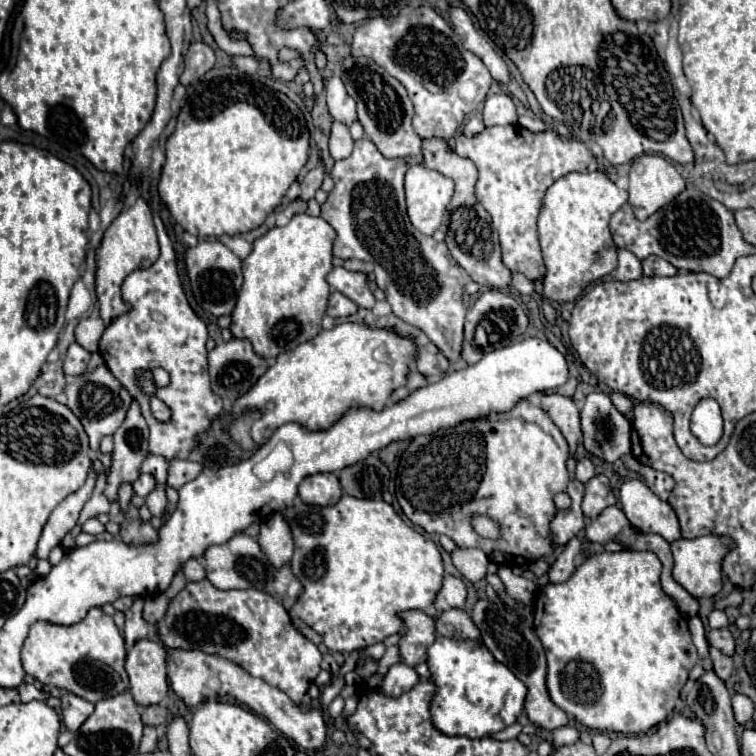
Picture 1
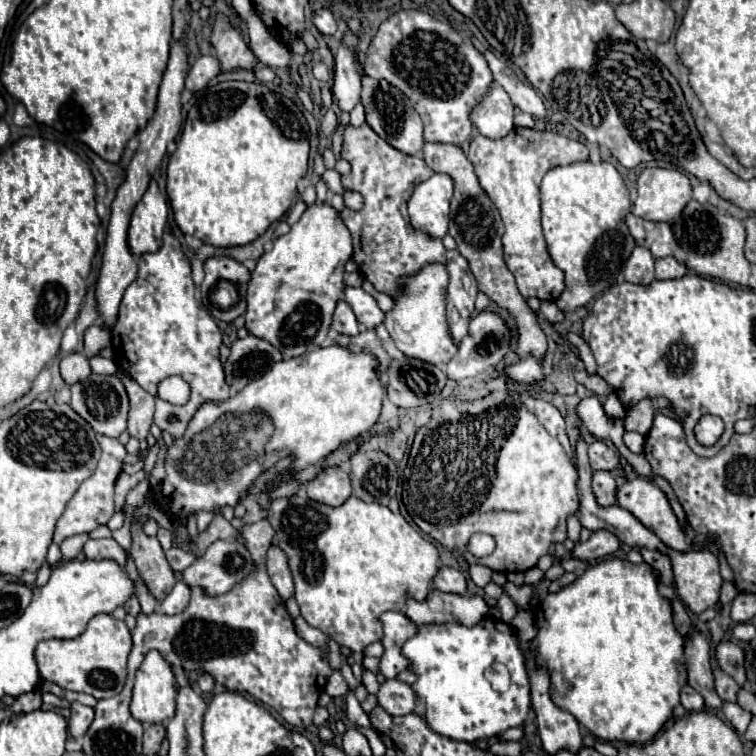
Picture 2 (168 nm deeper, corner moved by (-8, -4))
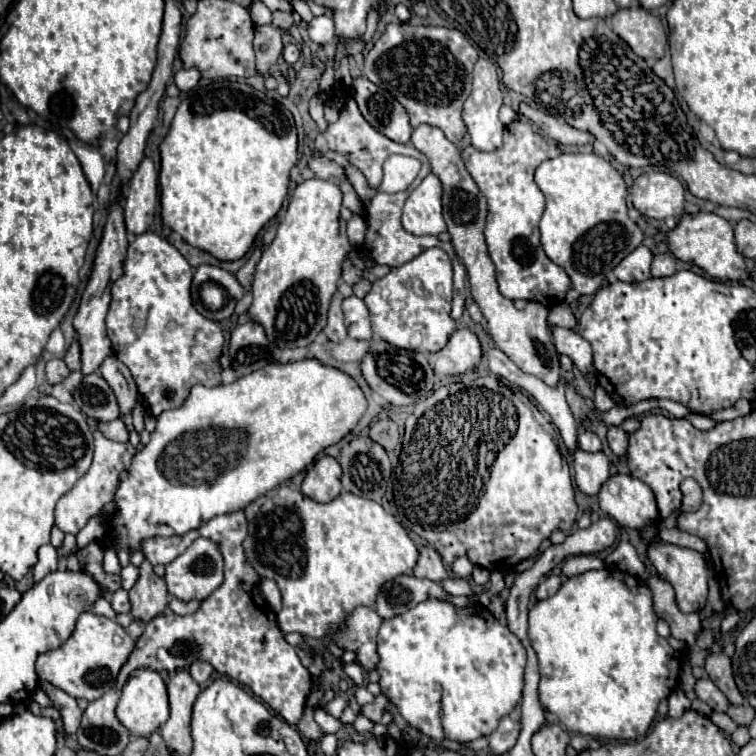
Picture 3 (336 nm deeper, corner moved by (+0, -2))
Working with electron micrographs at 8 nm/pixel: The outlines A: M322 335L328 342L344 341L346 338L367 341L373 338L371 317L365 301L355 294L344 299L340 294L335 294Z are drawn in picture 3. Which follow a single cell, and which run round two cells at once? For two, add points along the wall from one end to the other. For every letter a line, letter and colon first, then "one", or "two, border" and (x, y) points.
A: two, border (343, 299), (340, 305), (345, 329), (349, 337)

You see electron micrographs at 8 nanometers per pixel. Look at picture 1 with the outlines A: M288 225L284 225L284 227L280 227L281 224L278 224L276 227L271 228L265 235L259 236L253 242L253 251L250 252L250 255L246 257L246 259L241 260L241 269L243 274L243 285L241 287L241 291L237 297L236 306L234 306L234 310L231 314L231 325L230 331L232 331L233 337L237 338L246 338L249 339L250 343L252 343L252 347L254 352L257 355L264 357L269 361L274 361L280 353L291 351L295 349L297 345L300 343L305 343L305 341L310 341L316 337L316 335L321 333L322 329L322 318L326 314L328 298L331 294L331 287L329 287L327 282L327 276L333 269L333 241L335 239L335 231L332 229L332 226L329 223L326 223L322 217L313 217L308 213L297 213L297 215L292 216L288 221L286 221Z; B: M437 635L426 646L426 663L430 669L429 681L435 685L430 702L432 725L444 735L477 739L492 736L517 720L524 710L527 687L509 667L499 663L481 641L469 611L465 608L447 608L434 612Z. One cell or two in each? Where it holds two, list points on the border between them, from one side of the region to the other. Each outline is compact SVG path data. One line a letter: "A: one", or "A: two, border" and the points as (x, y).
A: one
B: two, border (437, 634), (450, 635), (455, 638), (479, 638)

